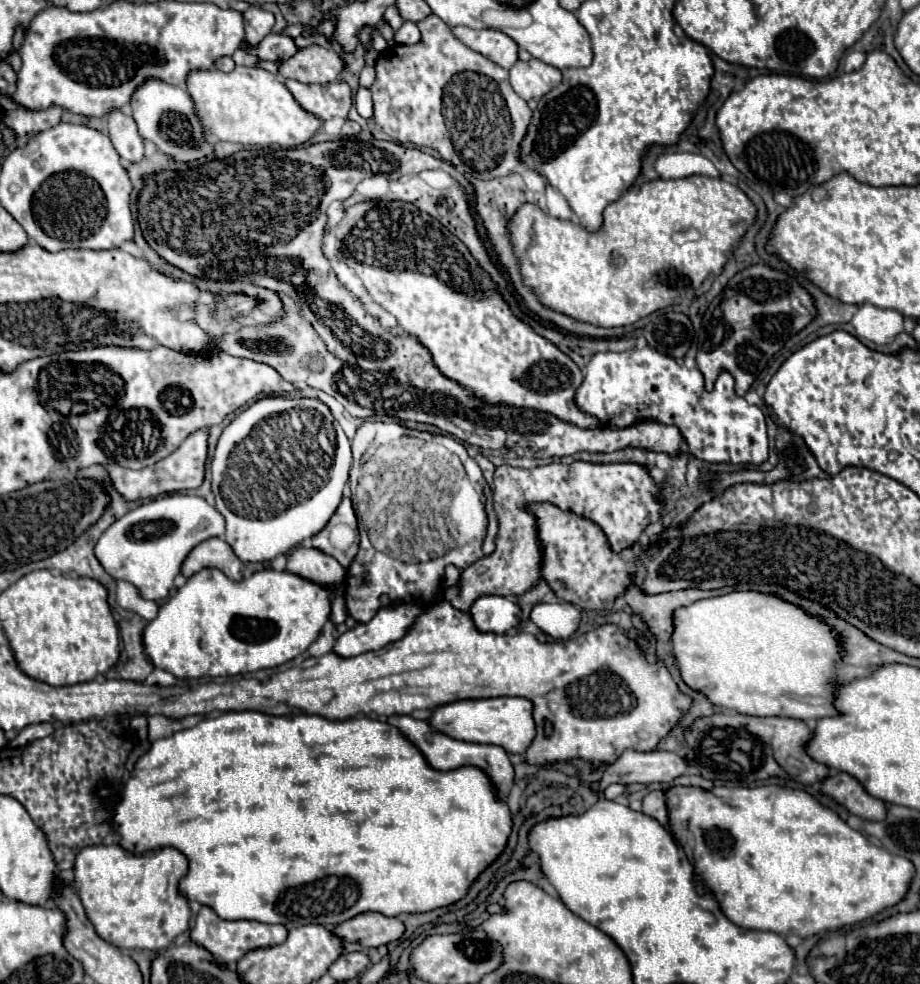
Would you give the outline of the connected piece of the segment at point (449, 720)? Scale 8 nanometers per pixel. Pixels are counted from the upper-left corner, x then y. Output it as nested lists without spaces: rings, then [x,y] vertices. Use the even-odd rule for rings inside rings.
[[[489,697],[489,699],[461,699],[461,701],[453,701],[453,703],[445,703],[441,707],[435,707],[431,711],[429,717],[429,725],[439,731],[445,733],[453,739],[461,739],[461,741],[473,741],[473,743],[491,743],[491,745],[499,745],[503,747],[507,753],[519,753],[523,755],[527,751],[527,747],[531,745],[533,737],[535,737],[535,721],[533,721],[533,703],[523,699],[523,697]]]

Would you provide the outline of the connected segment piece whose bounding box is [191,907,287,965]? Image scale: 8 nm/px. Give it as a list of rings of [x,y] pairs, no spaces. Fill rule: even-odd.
[[[201,907],[195,919],[195,927],[191,929],[191,941],[203,945],[211,955],[215,955],[217,963],[229,965],[239,961],[245,953],[261,947],[273,947],[283,943],[287,937],[287,929],[283,925],[267,925],[259,921],[225,921],[211,907]]]

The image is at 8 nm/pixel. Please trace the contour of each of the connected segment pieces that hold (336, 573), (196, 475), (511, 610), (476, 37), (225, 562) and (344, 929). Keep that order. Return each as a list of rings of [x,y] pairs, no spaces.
[[[293,549],[289,553],[287,569],[293,575],[311,579],[313,583],[319,583],[321,587],[327,587],[331,591],[343,585],[345,573],[347,573],[333,557],[317,549]]]
[[[199,429],[195,433],[191,433],[177,451],[173,451],[167,459],[161,459],[159,463],[139,469],[139,471],[131,471],[127,467],[119,467],[117,463],[109,465],[109,473],[113,479],[113,485],[117,487],[117,491],[129,499],[129,501],[137,501],[137,499],[145,499],[145,497],[157,497],[161,493],[173,493],[173,491],[183,491],[183,489],[195,489],[203,483],[205,479],[205,463],[207,463],[207,455],[209,455],[209,433],[207,429]]]
[[[483,595],[471,605],[469,613],[477,631],[483,633],[505,633],[521,621],[519,605],[499,595]]]
[[[451,27],[451,31],[463,45],[489,57],[503,69],[511,69],[517,63],[517,43],[503,31],[497,29],[475,31],[469,27]]]
[[[211,537],[207,541],[199,543],[197,547],[193,547],[191,553],[187,555],[187,559],[183,561],[181,573],[185,577],[191,577],[205,567],[221,569],[229,579],[235,579],[235,581],[239,581],[243,577],[243,563],[233,553],[231,545],[219,537]]]
[[[381,913],[355,915],[355,919],[347,919],[333,929],[341,941],[359,943],[361,947],[387,945],[399,939],[403,931],[405,927],[397,917],[385,917]]]

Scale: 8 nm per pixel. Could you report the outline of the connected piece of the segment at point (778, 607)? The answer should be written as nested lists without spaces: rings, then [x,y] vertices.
[[[733,591],[721,597],[711,597],[711,599],[701,599],[697,603],[693,603],[691,607],[681,607],[679,611],[675,611],[675,631],[671,633],[671,643],[673,643],[673,655],[677,661],[677,667],[681,671],[681,679],[693,689],[693,691],[701,691],[715,707],[725,707],[737,713],[745,713],[745,715],[757,715],[757,717],[791,717],[791,719],[821,719],[821,717],[831,717],[837,715],[837,709],[833,707],[833,695],[835,695],[835,669],[833,663],[839,661],[839,653],[837,653],[837,633],[825,625],[823,621],[809,617],[803,609],[781,601],[775,595],[763,595],[757,591]]]

